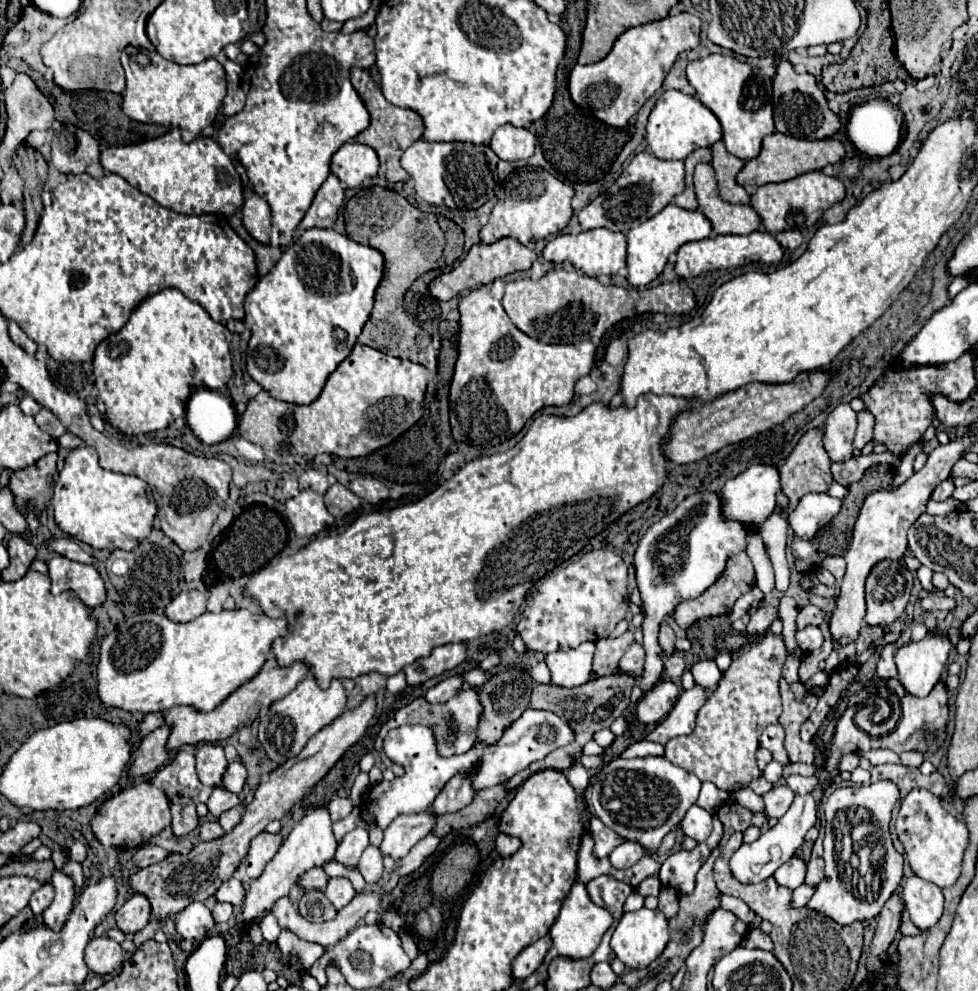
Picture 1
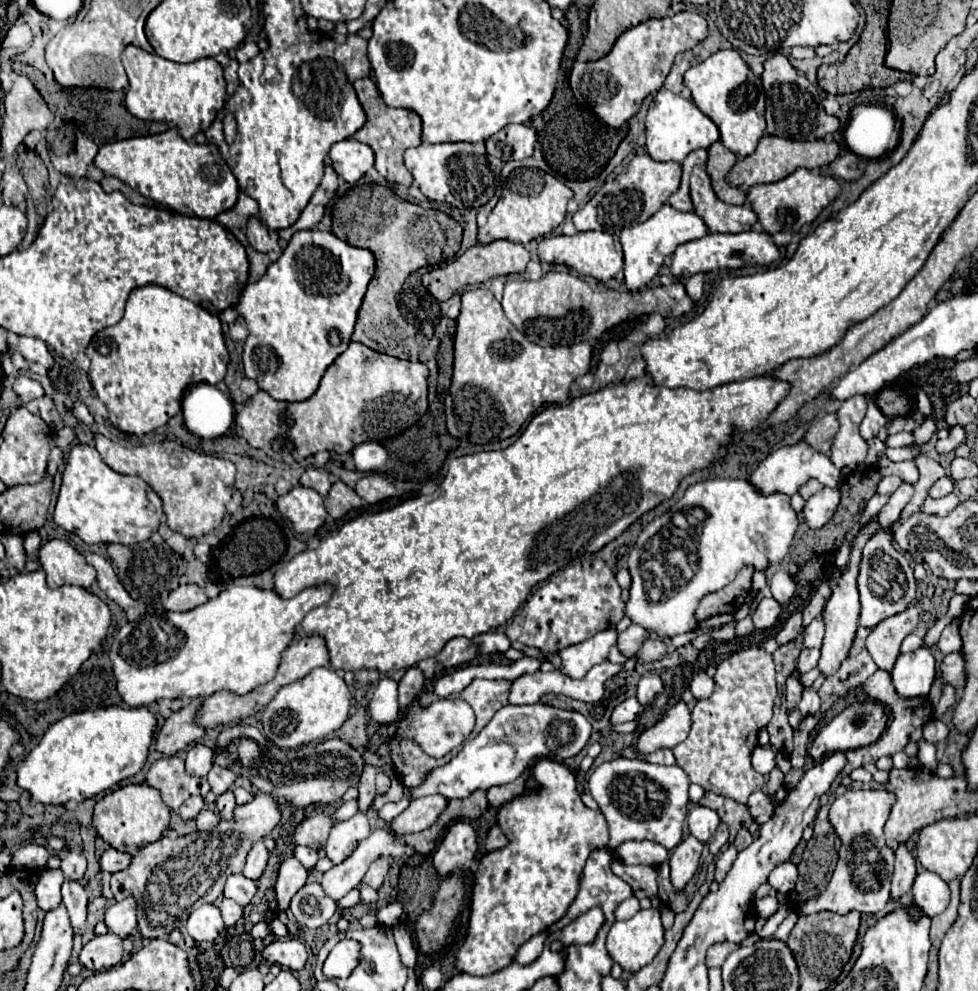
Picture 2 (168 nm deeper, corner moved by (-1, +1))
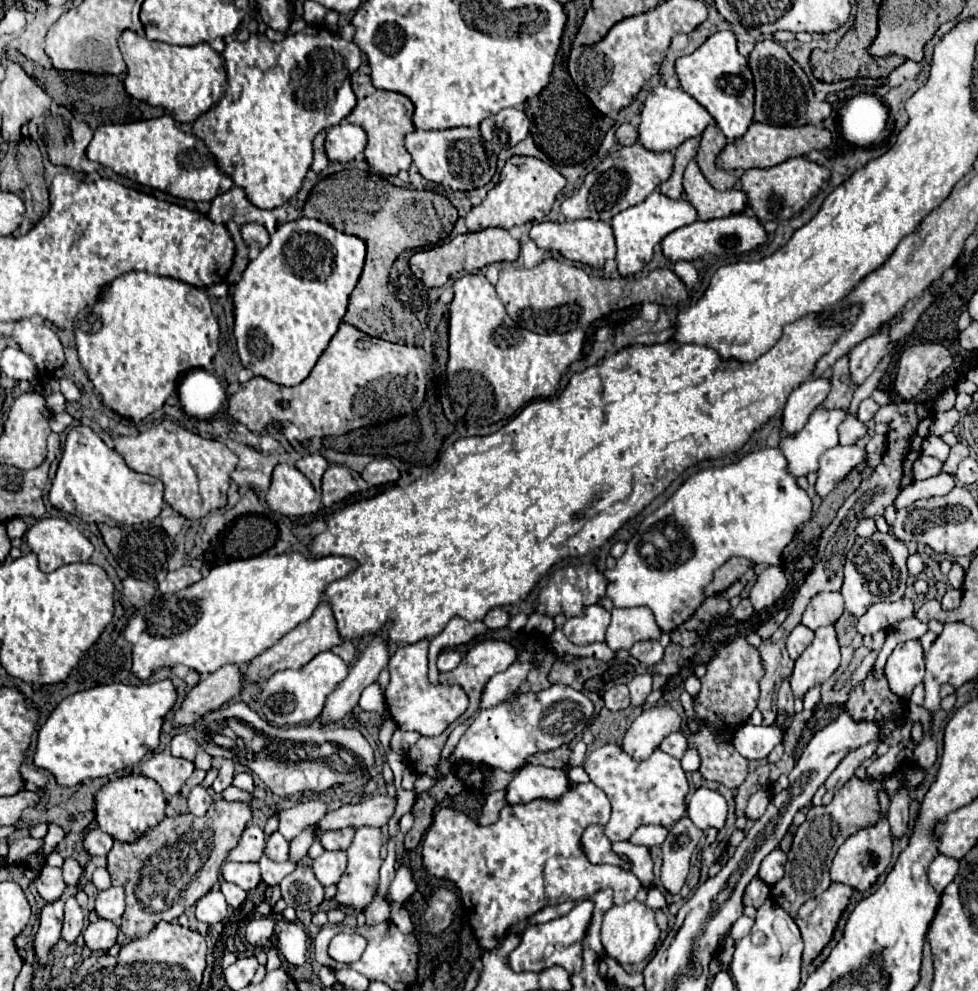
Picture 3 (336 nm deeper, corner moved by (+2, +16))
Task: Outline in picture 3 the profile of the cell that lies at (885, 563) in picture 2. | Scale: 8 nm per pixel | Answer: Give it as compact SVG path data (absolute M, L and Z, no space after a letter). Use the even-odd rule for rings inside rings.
M876 532L872 538L856 538L844 564L844 584L840 594L844 596L844 608L860 618L876 602L896 602L904 596L908 570L906 570L908 550L906 544L892 534Z

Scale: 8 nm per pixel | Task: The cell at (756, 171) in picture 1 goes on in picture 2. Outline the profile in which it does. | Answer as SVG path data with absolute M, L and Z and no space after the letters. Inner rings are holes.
M765 135L755 153L745 157L745 159L739 159L735 163L735 167L729 171L727 175L727 181L729 185L757 185L757 183L775 183L775 181L781 181L785 179L787 175L791 175L793 171L797 171L799 167L805 167L805 169L819 169L823 165L829 165L837 159L839 155L839 145L835 141L823 141L823 139L817 139L817 141L793 141L793 139L783 139L783 137L775 137L775 135Z

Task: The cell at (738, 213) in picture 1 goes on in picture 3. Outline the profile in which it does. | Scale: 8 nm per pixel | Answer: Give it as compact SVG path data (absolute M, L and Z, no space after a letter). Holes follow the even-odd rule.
M692 160L684 172L684 196L696 208L700 220L724 218L744 210L748 198L742 190L716 190L702 176L696 160Z

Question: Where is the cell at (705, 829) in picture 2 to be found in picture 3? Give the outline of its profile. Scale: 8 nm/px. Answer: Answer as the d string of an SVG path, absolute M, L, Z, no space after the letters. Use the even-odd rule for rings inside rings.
M696 788L696 792L688 800L688 816L700 830L720 830L726 822L726 812L728 804L724 796L710 788Z

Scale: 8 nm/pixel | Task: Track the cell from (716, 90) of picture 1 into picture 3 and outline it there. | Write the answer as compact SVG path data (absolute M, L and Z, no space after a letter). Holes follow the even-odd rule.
M716 32L696 52L678 58L676 74L682 90L710 112L728 142L744 136L754 114L754 80L748 60L736 50L736 36L732 32Z

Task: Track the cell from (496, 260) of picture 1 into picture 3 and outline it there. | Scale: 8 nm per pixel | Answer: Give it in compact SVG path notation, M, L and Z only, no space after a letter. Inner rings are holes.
M486 228L486 230L480 230L480 232L466 232L466 234L460 234L444 244L438 244L430 250L422 250L422 252L416 252L410 260L408 260L408 266L410 270L414 272L416 278L420 278L428 288L434 288L434 286L444 286L448 282L448 278L456 272L474 272L474 270L480 270L482 266L486 264L492 264L492 262L514 262L518 258L518 252L520 252L520 244L518 240L514 240L508 230L504 228Z

